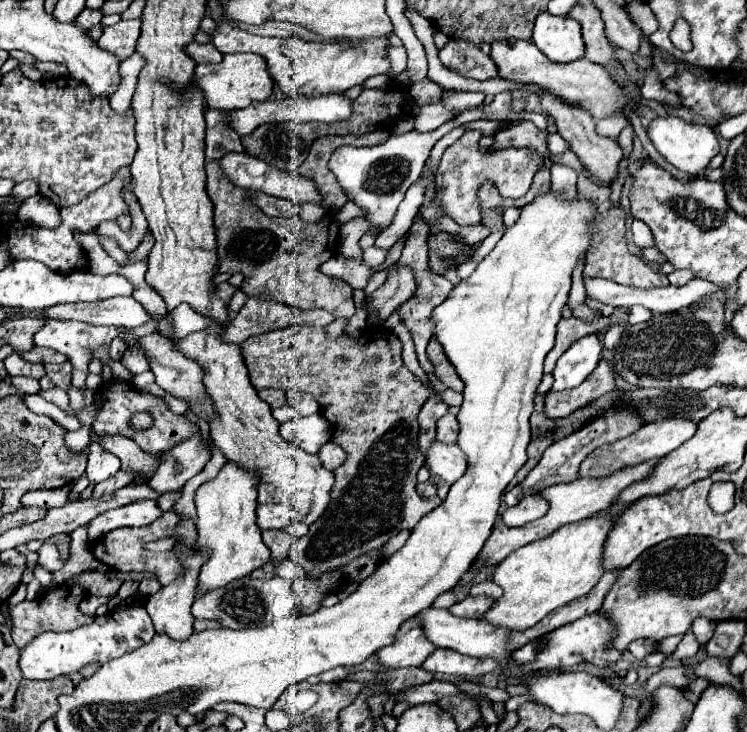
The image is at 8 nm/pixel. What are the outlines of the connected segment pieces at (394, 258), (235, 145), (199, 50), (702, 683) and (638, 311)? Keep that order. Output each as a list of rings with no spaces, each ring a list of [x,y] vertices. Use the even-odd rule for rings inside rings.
[[[401,238],[392,246],[392,248],[388,252],[385,262],[377,267],[374,267],[374,272],[384,270],[395,264],[399,260],[402,254],[402,250],[404,248],[404,241],[404,238]]]
[[[205,110],[207,120],[207,138],[205,138],[205,154],[207,160],[221,160],[221,156],[229,152],[245,152],[245,146],[241,144],[239,136],[227,126],[225,112],[217,110]]]
[[[189,42],[185,46],[187,56],[191,56],[191,60],[195,60],[197,64],[205,64],[205,62],[221,62],[223,54],[217,52],[217,48],[213,48],[213,44],[199,44],[199,42]]]
[[[697,678],[695,682],[689,684],[689,688],[685,690],[685,694],[687,694],[689,700],[695,700],[695,702],[697,702],[699,696],[701,696],[701,692],[703,692],[707,686],[709,686],[709,680],[707,680],[707,678]]]
[[[635,305],[632,306],[629,309],[629,323],[630,325],[635,325],[638,323],[643,323],[648,321],[649,319],[652,318],[652,312],[649,311],[648,309],[640,306],[640,305]]]

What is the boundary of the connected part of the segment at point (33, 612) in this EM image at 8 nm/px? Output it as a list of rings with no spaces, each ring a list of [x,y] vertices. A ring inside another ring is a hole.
[[[69,582],[65,584],[69,589],[69,594],[65,594],[65,588],[54,588],[45,596],[39,597],[33,601],[24,600],[21,604],[11,608],[11,618],[13,618],[13,640],[19,649],[24,648],[43,630],[73,630],[77,626],[89,624],[95,620],[95,616],[85,616],[79,610],[79,602],[87,596],[87,590],[81,584]]]

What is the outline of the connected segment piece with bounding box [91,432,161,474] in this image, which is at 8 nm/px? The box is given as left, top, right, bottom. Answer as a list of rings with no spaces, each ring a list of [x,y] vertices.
[[[91,432],[91,438],[99,442],[107,452],[115,454],[121,460],[121,468],[125,471],[135,471],[143,474],[155,472],[161,454],[147,454],[133,444],[127,436],[97,436]]]

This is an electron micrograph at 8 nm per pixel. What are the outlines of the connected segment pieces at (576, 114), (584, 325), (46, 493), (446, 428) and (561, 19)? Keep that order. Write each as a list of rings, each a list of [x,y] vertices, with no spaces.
[[[543,94],[541,96],[541,104],[543,108],[547,110],[547,114],[555,120],[557,128],[559,128],[559,134],[565,138],[565,142],[569,144],[569,150],[575,152],[575,156],[581,160],[581,164],[585,166],[585,170],[601,180],[603,184],[609,184],[617,178],[617,168],[619,168],[619,162],[623,158],[623,152],[621,152],[621,146],[611,140],[611,138],[605,138],[605,136],[599,136],[595,132],[595,120],[581,108],[575,108],[575,106],[569,106],[569,104],[563,104],[559,98],[551,96],[551,94]]]
[[[561,318],[561,322],[557,324],[557,340],[553,350],[547,354],[545,358],[545,372],[551,372],[555,368],[555,362],[559,360],[559,356],[571,346],[575,344],[579,338],[587,336],[587,334],[599,334],[603,330],[607,330],[611,324],[609,318],[599,318],[599,320],[579,320],[579,318]]]
[[[71,486],[57,488],[57,490],[35,490],[23,496],[23,506],[39,506],[39,508],[59,508],[67,504]]]
[[[447,412],[437,420],[437,440],[453,444],[457,440],[457,434],[459,434],[459,422],[451,412]]]
[[[539,14],[531,40],[553,62],[573,62],[585,54],[581,26],[569,16]]]

